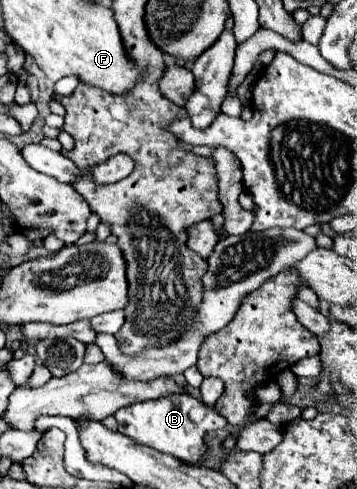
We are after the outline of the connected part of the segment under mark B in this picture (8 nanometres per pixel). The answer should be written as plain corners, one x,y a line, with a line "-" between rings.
180,394
180,396
170,396
170,398
162,398
156,402
138,402
126,408
120,408
116,414
118,420
118,430
132,438
134,442
142,444
142,446
150,446
158,452
164,454
172,454
174,458
186,462
186,464
198,464
204,454
208,452
208,444
206,444
206,432
218,430
222,428
226,422
222,416
216,414
214,408
202,404
200,400
196,400
190,394

